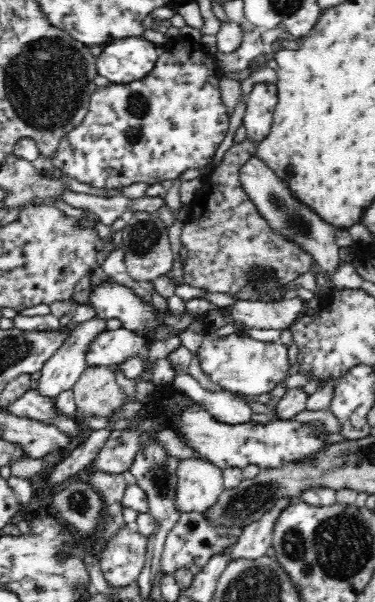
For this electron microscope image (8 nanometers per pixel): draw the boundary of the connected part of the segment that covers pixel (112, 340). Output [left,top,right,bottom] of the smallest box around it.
[85,328,148,366]

